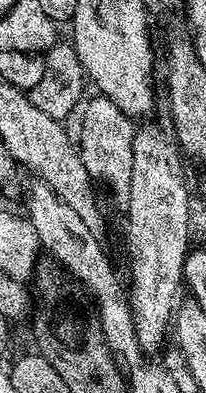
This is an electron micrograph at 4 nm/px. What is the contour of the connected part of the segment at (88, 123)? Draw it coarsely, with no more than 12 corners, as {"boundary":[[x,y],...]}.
{"boundary":[[111,99],[86,100],[83,167],[128,202],[135,121]]}

